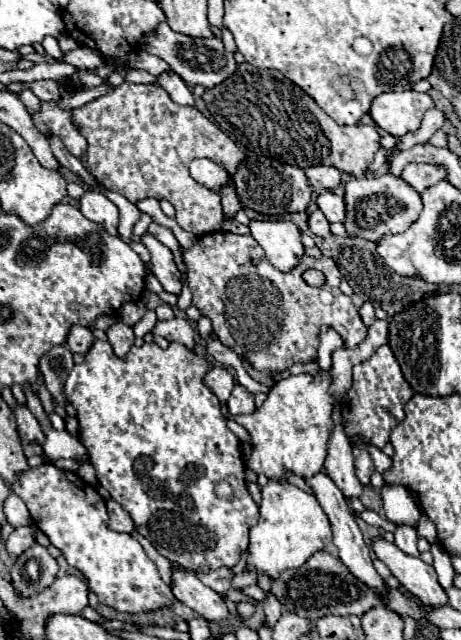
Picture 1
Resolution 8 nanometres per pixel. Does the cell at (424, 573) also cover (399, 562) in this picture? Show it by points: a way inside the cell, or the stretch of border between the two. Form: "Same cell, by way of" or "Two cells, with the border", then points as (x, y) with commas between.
Same cell, by way of (411, 571)

